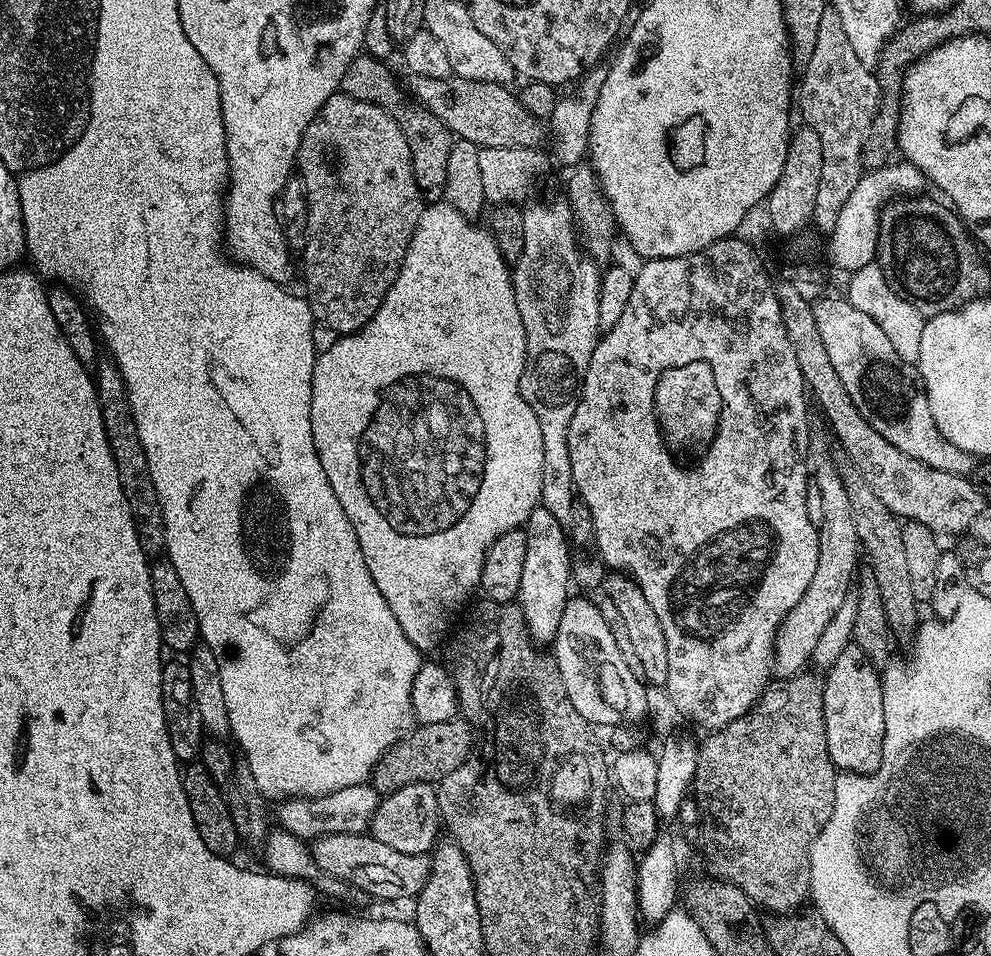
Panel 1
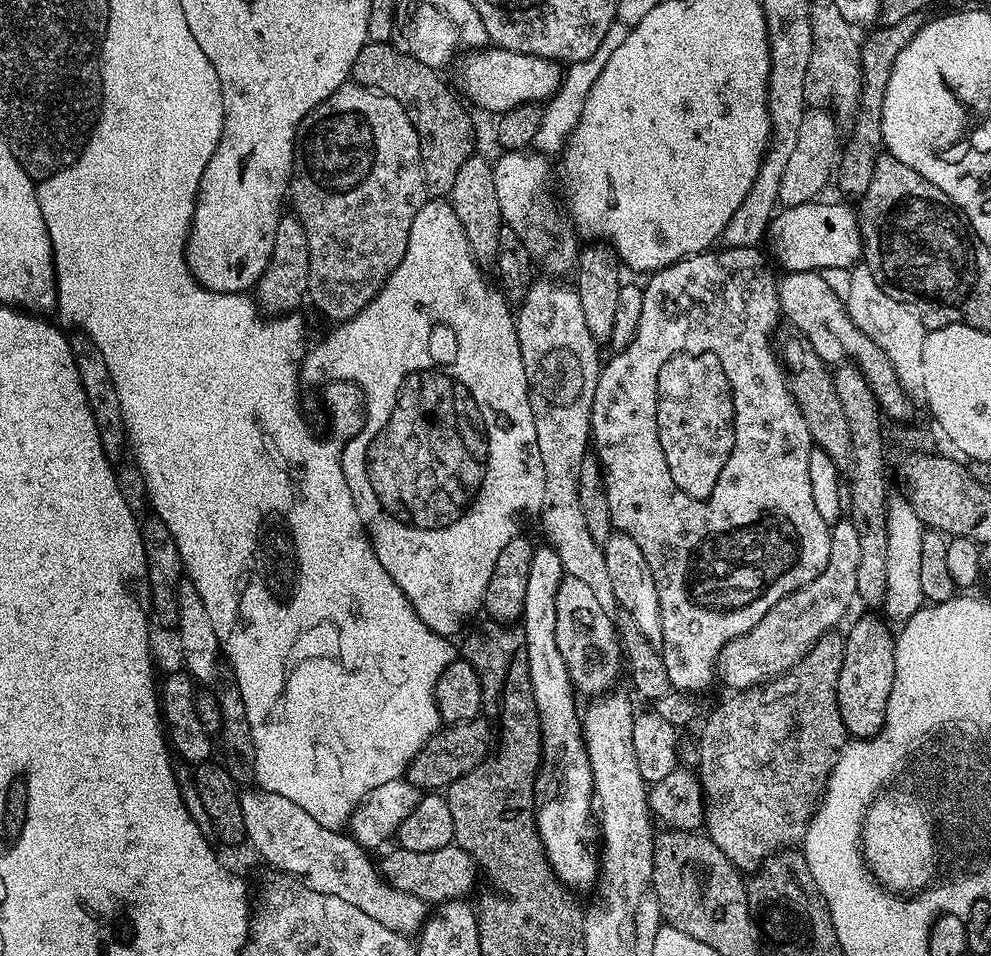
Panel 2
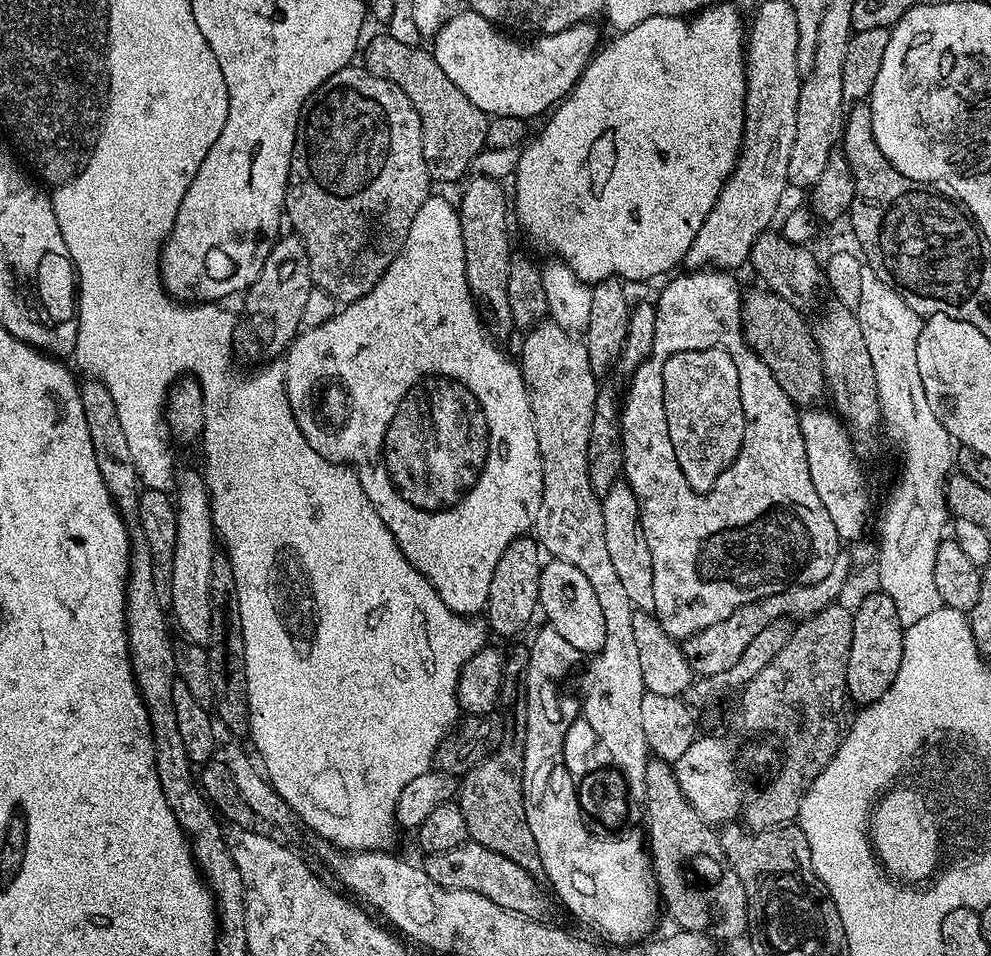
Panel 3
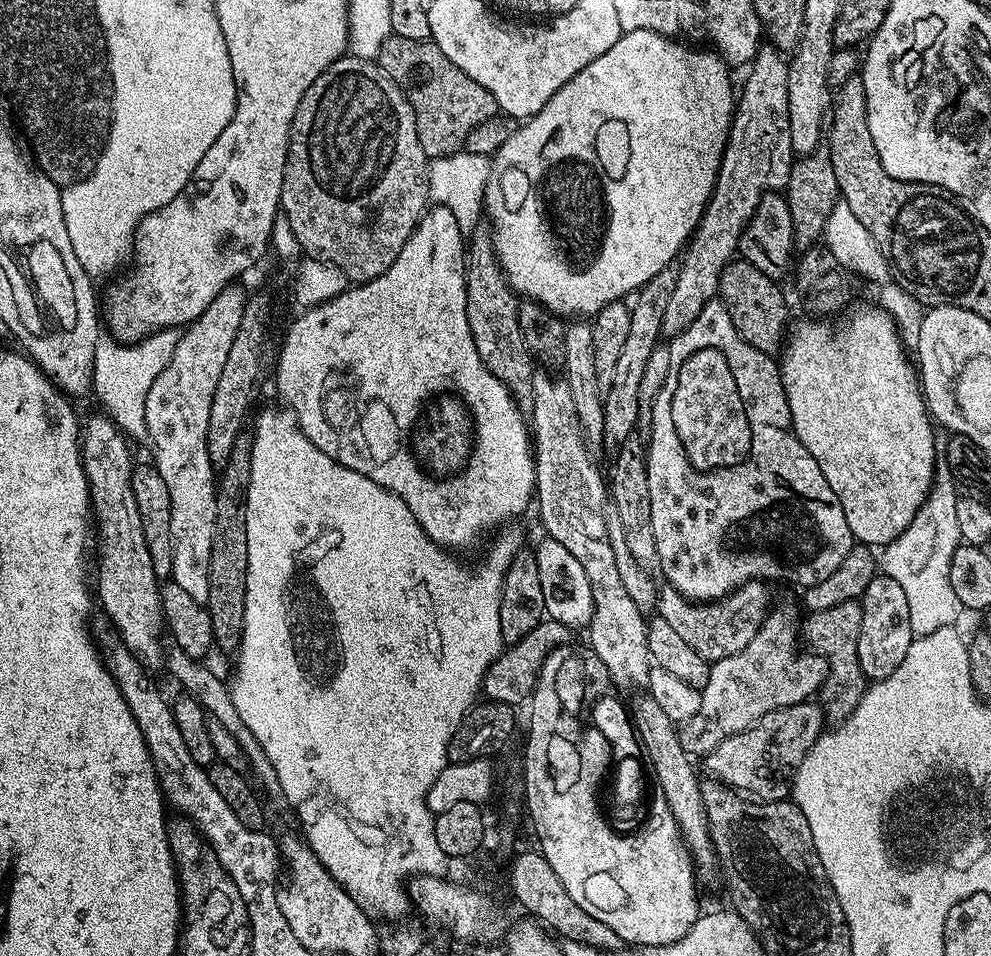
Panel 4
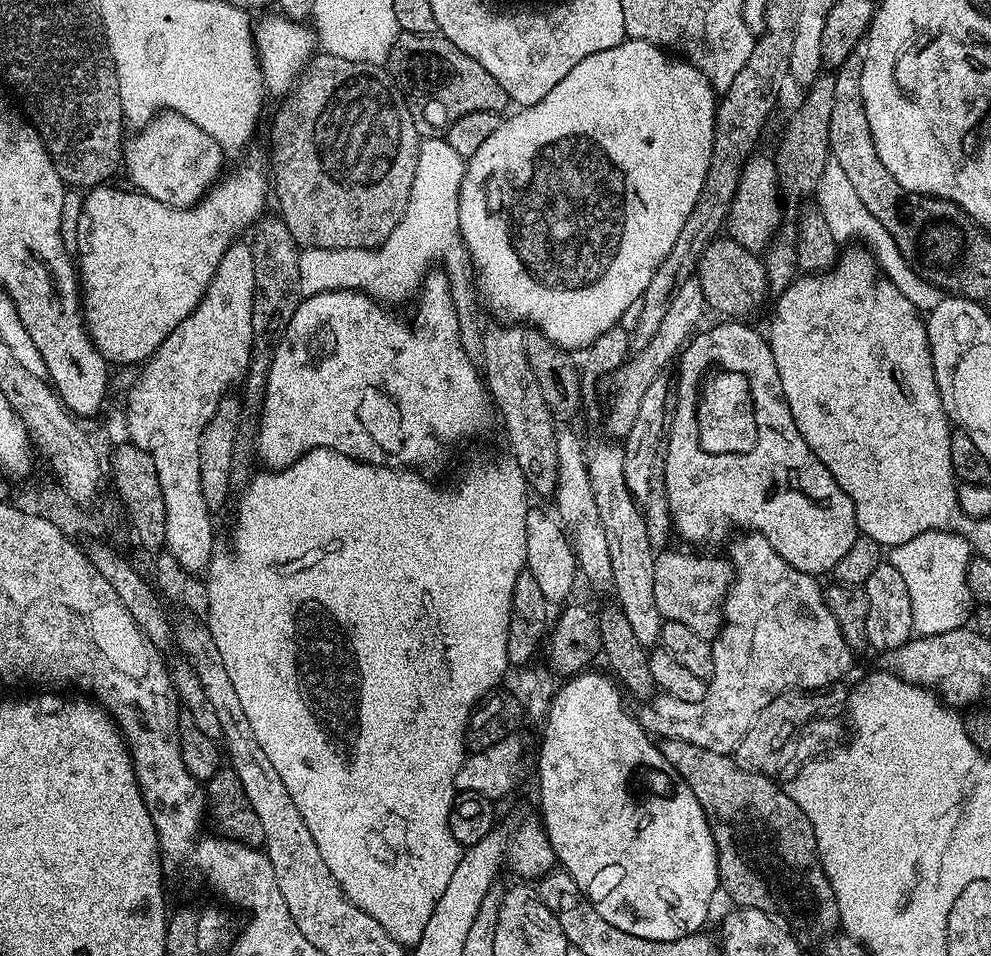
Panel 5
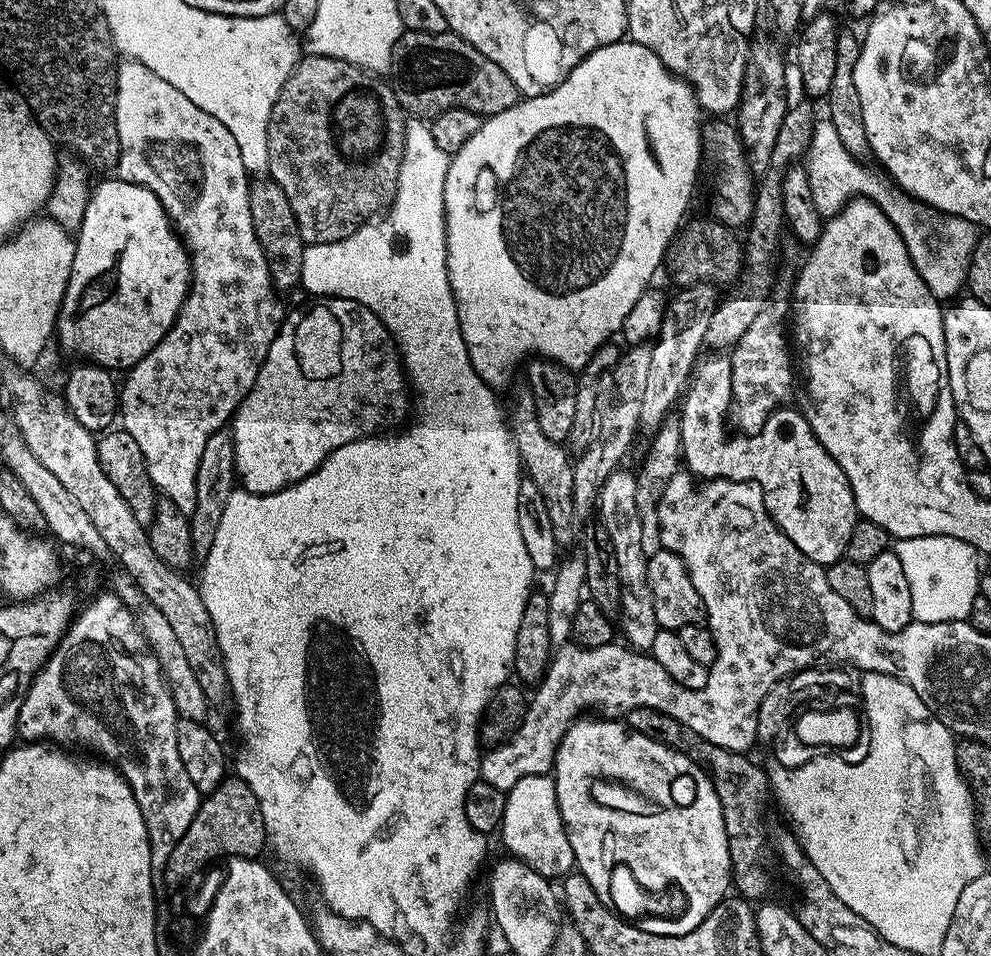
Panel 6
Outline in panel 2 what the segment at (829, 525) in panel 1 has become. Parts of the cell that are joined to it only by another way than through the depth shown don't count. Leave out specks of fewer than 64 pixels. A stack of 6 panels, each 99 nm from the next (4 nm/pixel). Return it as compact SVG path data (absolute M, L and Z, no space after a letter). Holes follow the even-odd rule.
M848 518L835 521L831 525L831 529L830 558L826 562L826 570L822 570L822 574L818 574L818 578L814 578L814 582L794 590L786 598L779 600L749 632L726 642L726 646L720 652L720 657L716 659L716 671L719 679L721 681L724 679L728 690L754 688L761 682L767 682L779 676L781 672L788 671L811 650L818 638L837 627L836 623L847 614L852 600L854 604L857 599L856 587L858 586L858 530L854 530L851 519Z

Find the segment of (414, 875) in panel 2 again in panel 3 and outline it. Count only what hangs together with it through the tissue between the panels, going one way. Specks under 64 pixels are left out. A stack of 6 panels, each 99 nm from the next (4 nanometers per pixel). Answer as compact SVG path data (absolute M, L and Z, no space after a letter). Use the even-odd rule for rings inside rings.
M466 842L460 848L438 852L429 855L427 859L428 861L423 861L422 867L440 886L477 891L490 898L491 902L524 916L540 918L548 908L548 896L540 889L539 882L531 876L533 873L486 846Z

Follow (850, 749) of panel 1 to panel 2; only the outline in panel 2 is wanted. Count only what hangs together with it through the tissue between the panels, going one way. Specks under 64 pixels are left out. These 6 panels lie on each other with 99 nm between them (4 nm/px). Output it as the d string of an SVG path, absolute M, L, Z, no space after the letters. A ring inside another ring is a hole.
M864 614L860 616L844 636L844 657L842 658L842 670L838 670L838 710L842 714L844 728L848 731L849 737L858 740L870 740L878 735L884 728L884 719L886 718L886 706L890 698L890 690L894 686L894 674L896 673L896 641L894 632L887 628L879 615Z

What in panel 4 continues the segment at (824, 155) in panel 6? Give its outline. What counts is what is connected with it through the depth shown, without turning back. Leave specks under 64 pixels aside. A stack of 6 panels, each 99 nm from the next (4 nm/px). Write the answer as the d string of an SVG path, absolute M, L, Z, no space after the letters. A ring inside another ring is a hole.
M843 198L837 199L834 210L830 210L830 218L824 220L822 244L827 252L834 254L834 258L838 258L845 272L853 277L861 276L862 279L869 280L872 284L888 283L880 288L879 307L892 315L892 320L896 323L897 330L900 331L900 339L904 341L905 345L915 345L918 330L922 330L925 309L910 293L902 290L899 284L889 282L888 263L882 250L878 250L874 238L870 238L870 230L866 230L866 226L862 226L862 222L854 218L854 210L850 210L850 206Z

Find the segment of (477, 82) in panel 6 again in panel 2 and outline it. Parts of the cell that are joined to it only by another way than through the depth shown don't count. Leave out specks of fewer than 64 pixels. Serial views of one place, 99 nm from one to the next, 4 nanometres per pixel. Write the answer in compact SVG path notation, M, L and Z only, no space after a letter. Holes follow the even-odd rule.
M369 42L364 44L362 50L358 50L358 58L354 58L352 63L351 79L364 88L372 88L383 96L394 98L404 107L414 130L418 134L422 174L424 175L424 184L428 187L429 197L451 197L454 190L454 177L458 175L459 167L474 152L474 148L472 148L472 120L468 117L467 110L460 105L461 97L459 95L456 97L448 89L447 82L440 77L441 73L437 69L423 65L422 62L418 62L418 59L409 55L407 51L399 52L398 49L392 47L391 43L376 44Z

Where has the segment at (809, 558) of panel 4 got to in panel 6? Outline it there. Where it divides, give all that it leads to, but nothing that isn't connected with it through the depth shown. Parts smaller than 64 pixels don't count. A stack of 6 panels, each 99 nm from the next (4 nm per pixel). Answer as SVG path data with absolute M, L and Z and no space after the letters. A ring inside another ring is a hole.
M727 355L713 356L713 360L697 363L678 408L682 460L687 471L701 481L751 480L764 491L772 521L806 558L825 566L845 559L858 513L842 466L826 454L803 411L795 412L792 406L781 406L772 412L758 434L732 434L728 440L724 420L726 424L733 405L732 369Z

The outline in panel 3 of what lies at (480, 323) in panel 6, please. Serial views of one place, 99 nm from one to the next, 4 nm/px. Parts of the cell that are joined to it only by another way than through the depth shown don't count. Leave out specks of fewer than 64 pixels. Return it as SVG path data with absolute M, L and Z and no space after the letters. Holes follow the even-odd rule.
M716 2L712 7L703 8L691 18L683 16L646 18L646 22L638 22L638 26L613 37L608 45L605 43L593 55L592 60L584 68L584 73L580 75L580 81L572 87L571 92L555 105L554 111L543 121L544 129L523 145L522 151L516 157L514 173L515 223L516 220L520 223L521 230L534 243L549 248L552 254L570 265L576 277L589 286L612 277L629 282L628 280L648 280L651 276L662 275L663 272L671 273L673 271L671 268L675 264L679 265L683 261L686 250L690 250L690 242L694 242L694 234L702 230L702 222L706 222L706 214L710 214L722 186L734 170L736 160L740 156L740 143L744 137L746 24L745 21L740 21L740 12L734 5Z

